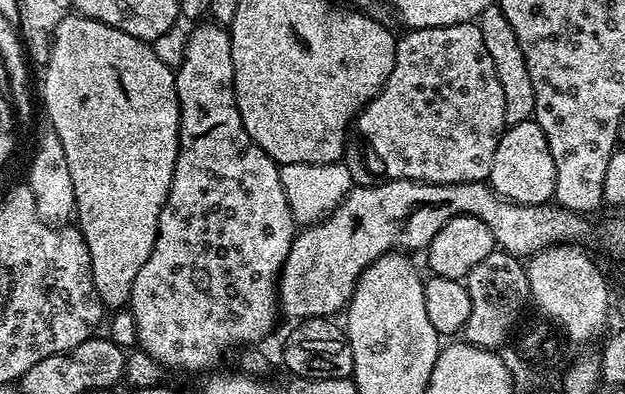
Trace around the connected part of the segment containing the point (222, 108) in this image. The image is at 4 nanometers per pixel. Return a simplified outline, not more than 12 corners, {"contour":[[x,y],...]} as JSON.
{"contour":[[229,28],[190,29],[176,171],[128,312],[210,371],[280,321],[296,236]]}

